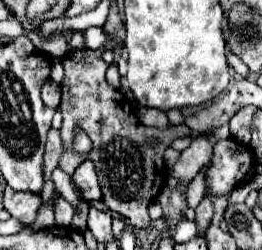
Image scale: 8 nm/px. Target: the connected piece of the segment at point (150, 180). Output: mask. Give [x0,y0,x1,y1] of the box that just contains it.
[60,50,190,222]

